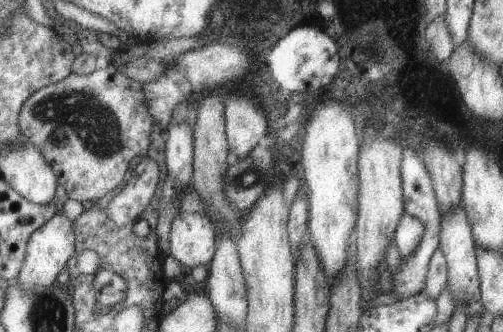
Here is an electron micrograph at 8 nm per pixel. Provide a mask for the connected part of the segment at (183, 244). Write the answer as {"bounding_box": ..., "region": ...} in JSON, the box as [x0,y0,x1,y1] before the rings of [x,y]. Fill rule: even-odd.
{"bounding_box":[169,211,216,270],"region":[[[177,211],[169,228],[169,255],[187,270],[208,265],[216,248],[214,238],[209,216]]]}

